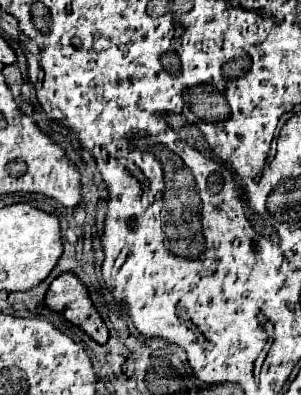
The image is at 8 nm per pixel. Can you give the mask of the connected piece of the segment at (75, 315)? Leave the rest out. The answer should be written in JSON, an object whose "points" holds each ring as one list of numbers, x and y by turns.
{"points":[[62,273,52,281,46,293,46,305,78,325,96,343,104,345,108,341,108,327,92,305,86,285,74,273]]}

